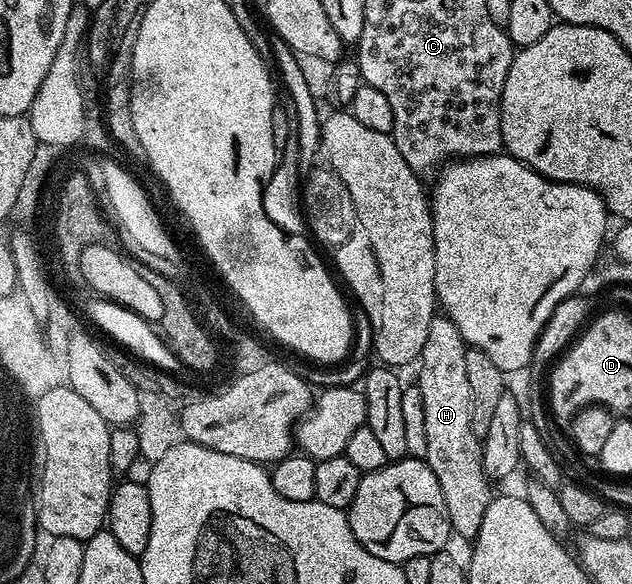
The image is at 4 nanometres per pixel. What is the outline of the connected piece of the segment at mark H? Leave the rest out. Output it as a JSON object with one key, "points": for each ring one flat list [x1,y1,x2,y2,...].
{"points":[[436,315,432,323,428,323,428,339,424,339,422,355,418,361,416,384,420,387,420,395,424,395,424,432,428,439,428,451,425,463,432,467,432,475,436,475,436,483,440,483,440,491,444,491,444,507,448,507,450,528,467,539,478,536,480,523,484,523,484,511,488,511,492,500,492,482,484,471,482,462,482,442,472,431,472,387,468,387,468,374,464,367,467,344,460,331,456,331,456,323,445,315]]}

